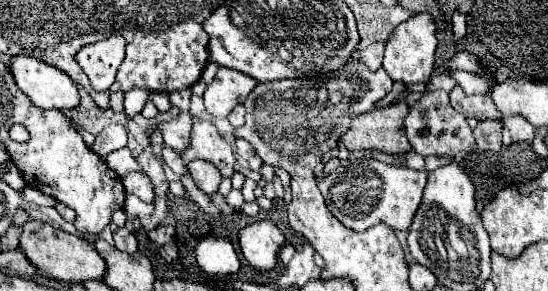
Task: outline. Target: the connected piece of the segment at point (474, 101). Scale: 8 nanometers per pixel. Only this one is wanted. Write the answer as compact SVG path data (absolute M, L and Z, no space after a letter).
M457 85L449 91L449 101L455 111L459 111L463 117L475 117L475 119L489 119L497 117L501 119L501 113L497 113L497 107L493 105L489 95L465 95L463 89Z

